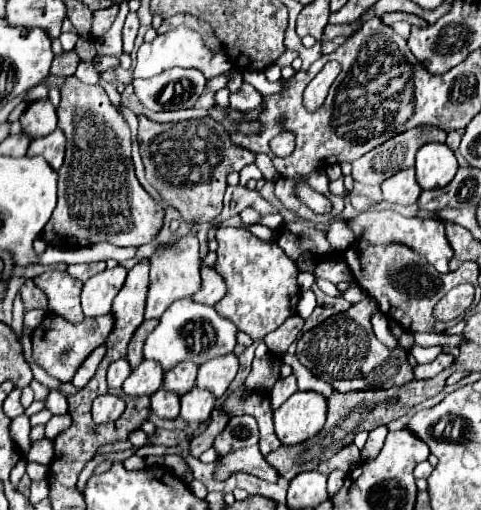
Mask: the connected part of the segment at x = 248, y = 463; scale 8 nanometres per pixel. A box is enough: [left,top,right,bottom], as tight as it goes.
[217,446,281,482]

